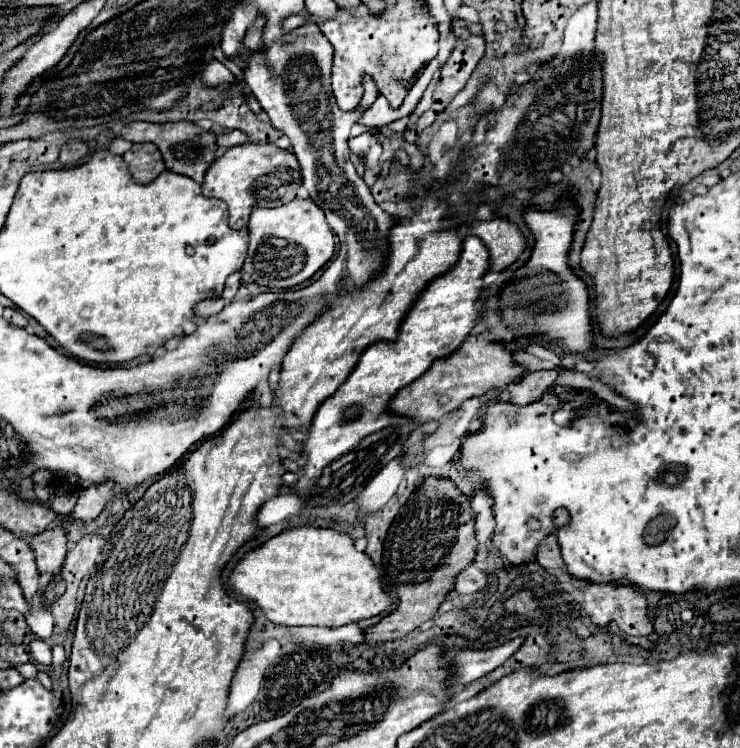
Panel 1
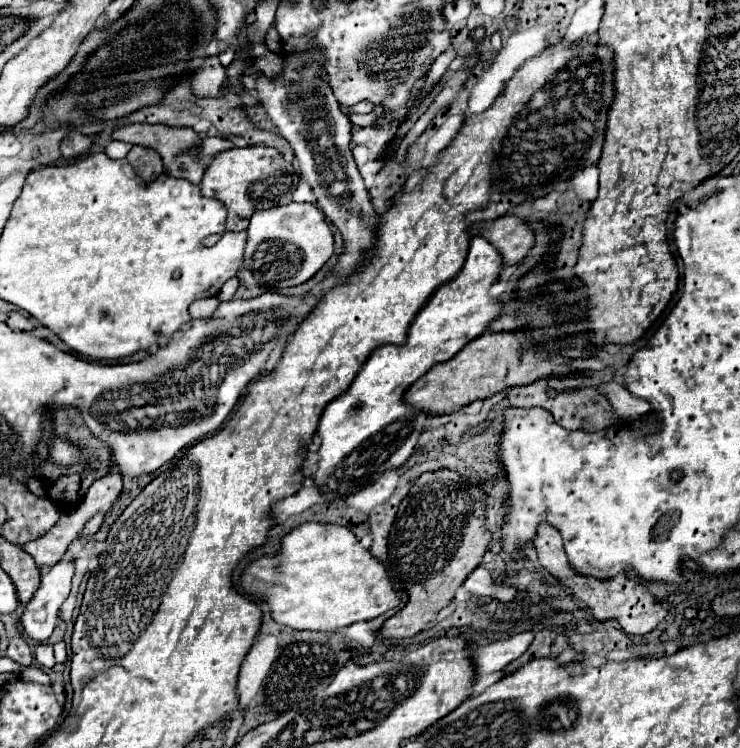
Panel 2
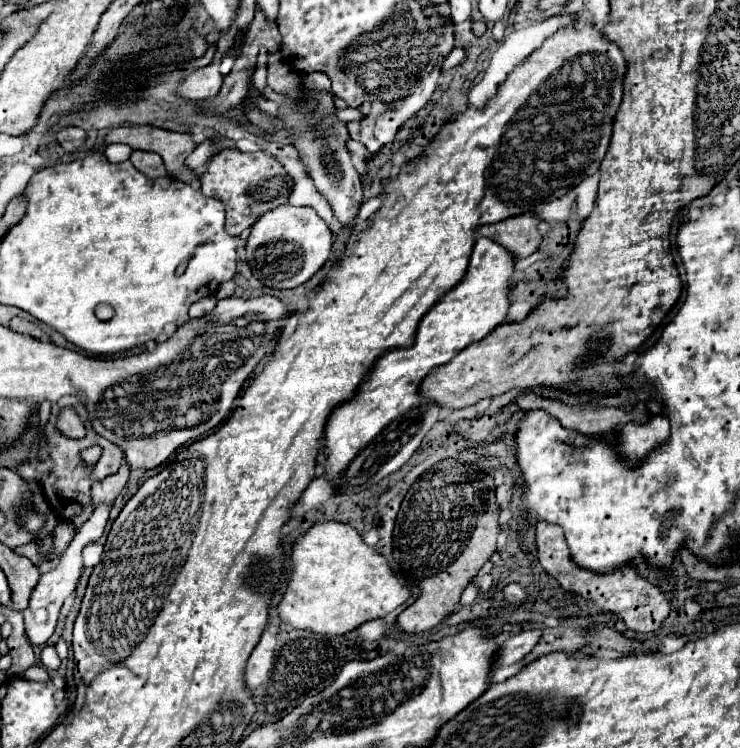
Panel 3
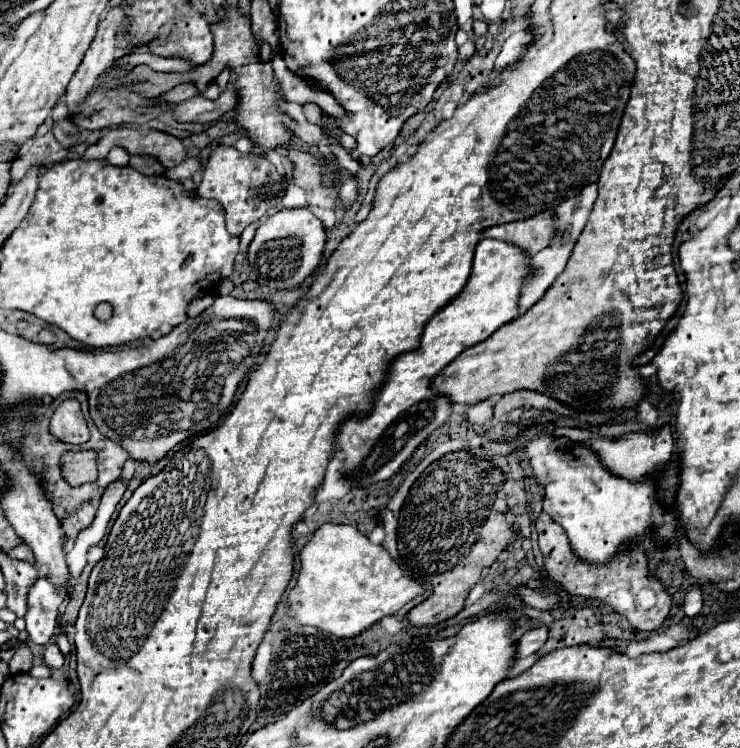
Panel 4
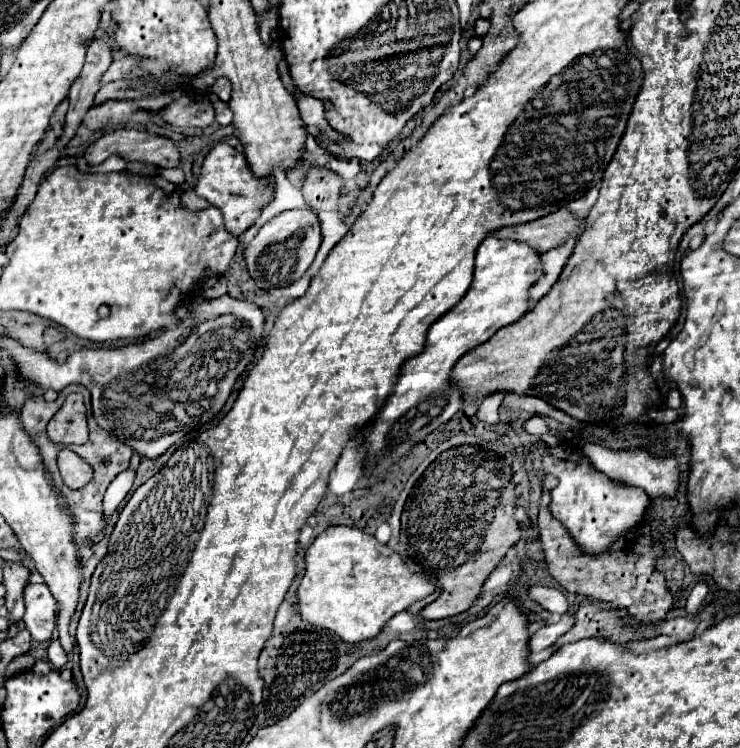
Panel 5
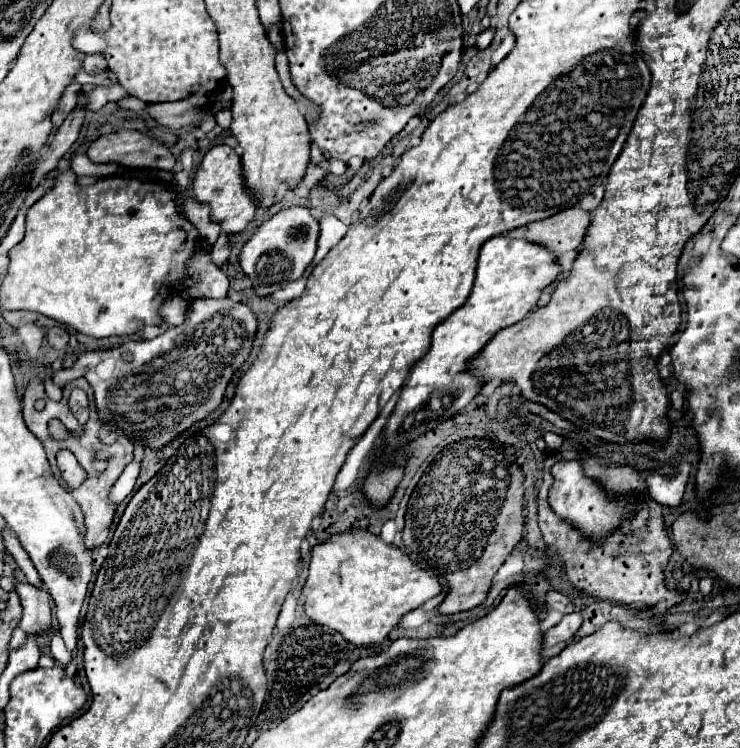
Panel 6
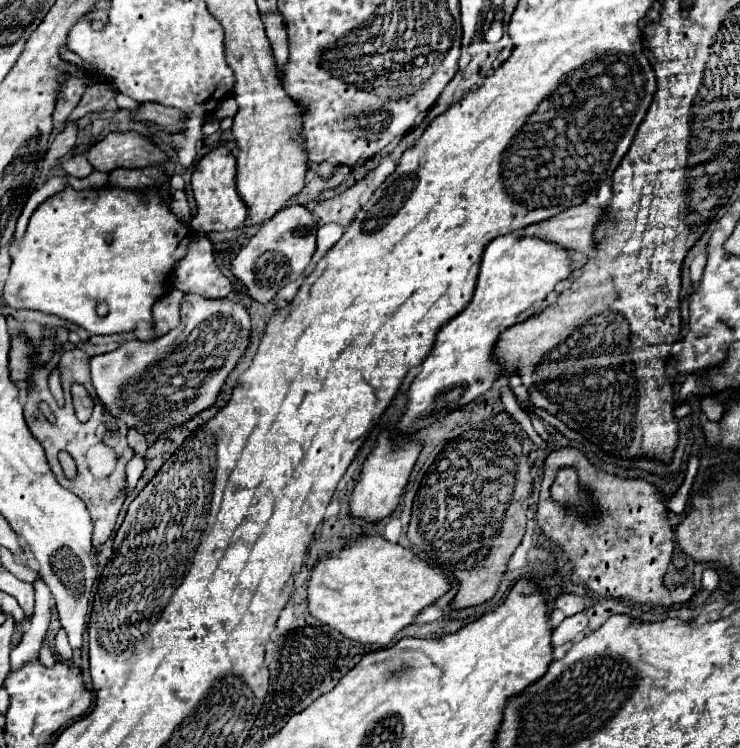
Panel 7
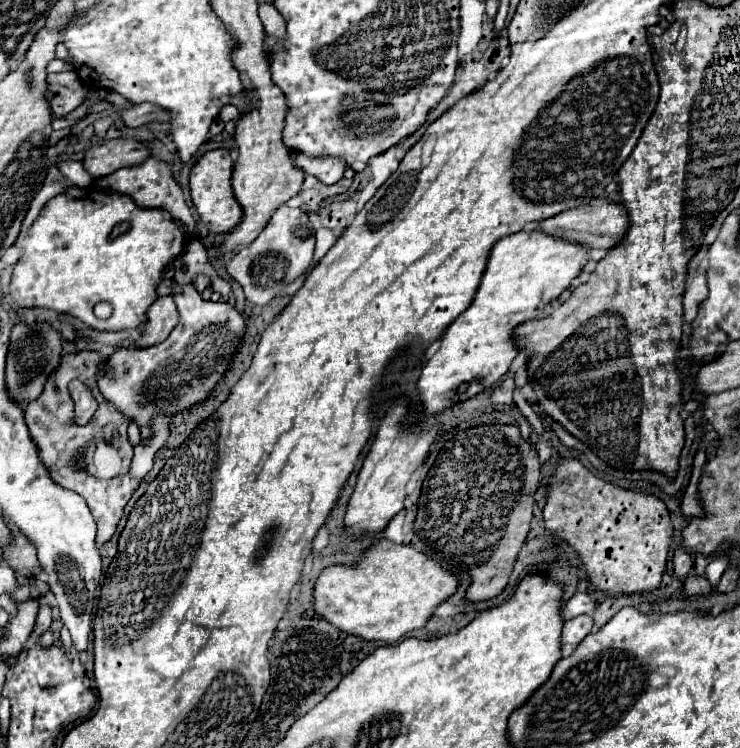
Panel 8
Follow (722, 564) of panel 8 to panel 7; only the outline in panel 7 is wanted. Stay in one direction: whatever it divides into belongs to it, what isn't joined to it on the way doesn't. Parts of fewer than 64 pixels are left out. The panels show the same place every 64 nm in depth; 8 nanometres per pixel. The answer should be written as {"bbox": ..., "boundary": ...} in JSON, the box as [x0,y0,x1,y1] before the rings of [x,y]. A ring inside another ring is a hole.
{"bbox":[702,568,718,592],"boundary":[[[706,568],[702,574],[702,588],[706,592],[712,592],[718,586],[718,572],[716,568]]]}

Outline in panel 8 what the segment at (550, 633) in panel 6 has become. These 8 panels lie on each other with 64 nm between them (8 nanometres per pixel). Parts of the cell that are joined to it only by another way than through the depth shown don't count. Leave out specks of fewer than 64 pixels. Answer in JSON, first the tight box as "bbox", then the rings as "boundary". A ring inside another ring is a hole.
{"bbox":[560,614,592,658],"boundary":[[[582,614],[582,616],[576,616],[572,620],[566,620],[564,622],[564,630],[562,630],[562,636],[560,636],[560,642],[562,642],[562,657],[566,658],[572,655],[572,652],[578,646],[578,642],[588,636],[592,632],[592,618],[588,614]]]}

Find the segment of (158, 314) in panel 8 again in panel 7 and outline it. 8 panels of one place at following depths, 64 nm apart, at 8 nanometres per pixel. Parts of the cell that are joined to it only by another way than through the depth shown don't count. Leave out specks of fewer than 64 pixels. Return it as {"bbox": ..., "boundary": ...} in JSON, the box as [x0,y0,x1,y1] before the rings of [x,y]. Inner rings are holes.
{"bbox":[152,289,183,336],"boundary":[[[173,289],[156,302],[156,308],[152,310],[152,314],[154,314],[154,330],[158,336],[170,332],[180,324],[180,304],[183,296],[182,291]]]}

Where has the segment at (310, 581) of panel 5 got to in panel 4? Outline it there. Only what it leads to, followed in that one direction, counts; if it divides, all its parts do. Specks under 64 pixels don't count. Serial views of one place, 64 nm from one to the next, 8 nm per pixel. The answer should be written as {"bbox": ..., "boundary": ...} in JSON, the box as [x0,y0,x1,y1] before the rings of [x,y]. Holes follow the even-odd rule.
{"bbox":[288,524,422,638],"boundary":[[[322,524],[300,550],[300,572],[294,592],[288,594],[288,612],[298,624],[352,638],[380,618],[398,612],[422,590],[419,579],[398,568],[382,546],[368,542],[354,526]]]}

